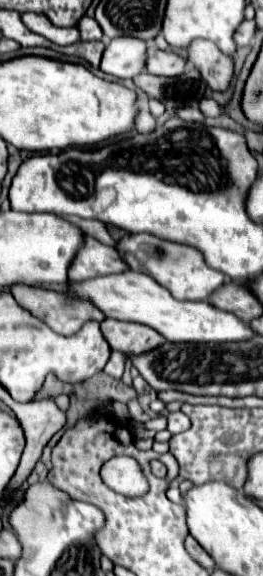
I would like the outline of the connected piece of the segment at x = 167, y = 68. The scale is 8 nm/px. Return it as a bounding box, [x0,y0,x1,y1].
[147,46,187,76]

